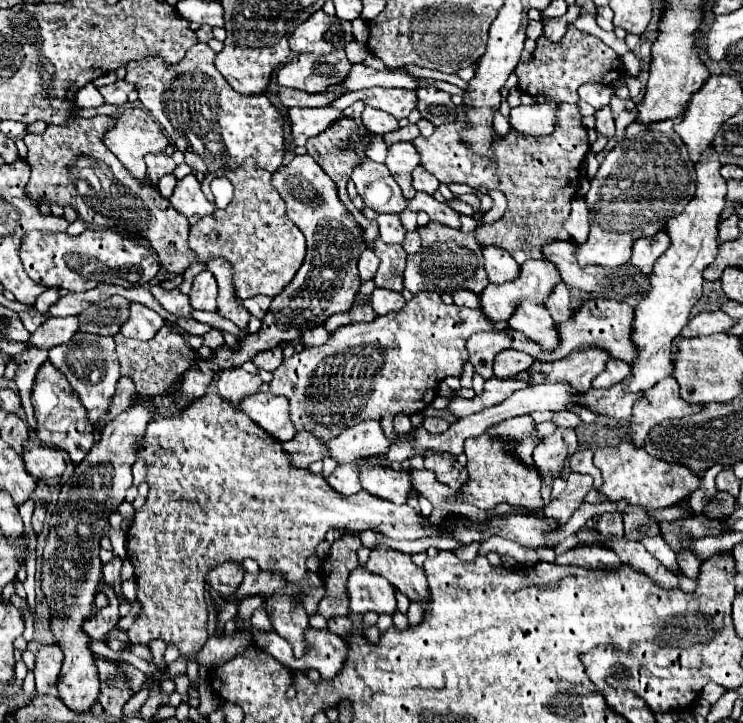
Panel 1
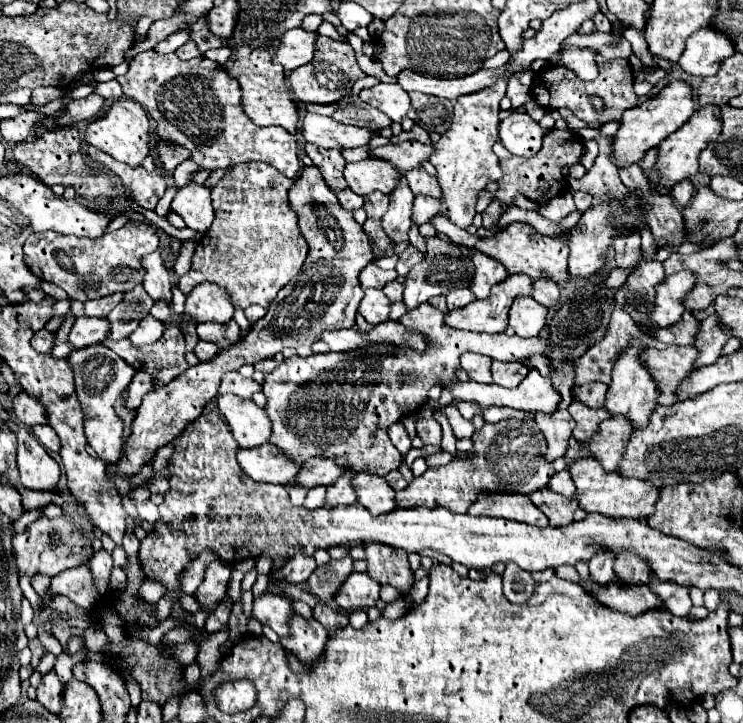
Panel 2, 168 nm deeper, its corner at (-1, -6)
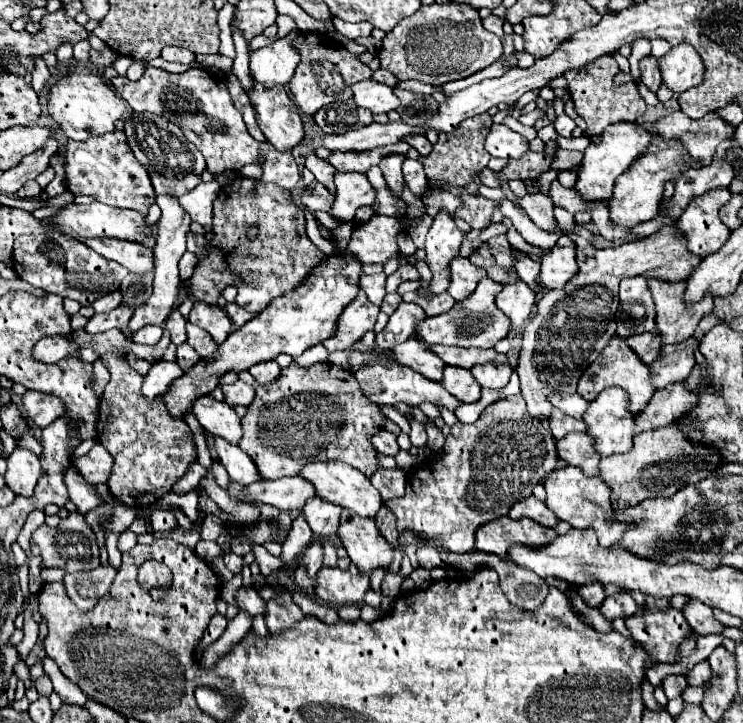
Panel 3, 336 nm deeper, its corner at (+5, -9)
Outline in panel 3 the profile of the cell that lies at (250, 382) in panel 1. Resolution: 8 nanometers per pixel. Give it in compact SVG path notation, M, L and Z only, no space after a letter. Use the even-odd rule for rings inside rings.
M236 381L232 385L222 385L224 401L230 405L250 405L254 401L254 387L246 385L244 381Z

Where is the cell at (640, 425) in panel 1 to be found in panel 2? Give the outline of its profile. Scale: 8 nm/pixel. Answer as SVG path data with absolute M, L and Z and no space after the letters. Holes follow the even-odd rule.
M614 416L604 420L598 426L596 434L580 444L590 456L594 456L602 464L604 470L610 472L618 468L630 434L632 434L632 424L624 416Z

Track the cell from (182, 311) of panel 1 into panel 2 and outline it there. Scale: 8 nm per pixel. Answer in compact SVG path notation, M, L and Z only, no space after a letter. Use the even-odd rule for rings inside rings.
M152 252L148 256L144 256L144 260L140 260L144 264L144 288L146 292L154 298L154 300L164 300L168 304L172 304L172 284L170 284L170 272L164 266L164 260L160 256L160 252Z

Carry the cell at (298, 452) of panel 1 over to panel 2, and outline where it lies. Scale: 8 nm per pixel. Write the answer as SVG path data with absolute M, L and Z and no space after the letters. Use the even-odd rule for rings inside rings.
M262 444L260 448L240 448L236 452L236 460L246 476L256 482L270 484L290 484L300 470L300 464L290 462L278 448L272 444Z

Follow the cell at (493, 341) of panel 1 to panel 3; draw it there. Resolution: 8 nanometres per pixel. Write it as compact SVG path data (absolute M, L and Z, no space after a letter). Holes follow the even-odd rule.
M446 365L444 369L444 379L442 385L456 395L458 399L462 399L464 403L472 403L480 399L480 383L474 379L472 371L466 367L454 367L454 365Z

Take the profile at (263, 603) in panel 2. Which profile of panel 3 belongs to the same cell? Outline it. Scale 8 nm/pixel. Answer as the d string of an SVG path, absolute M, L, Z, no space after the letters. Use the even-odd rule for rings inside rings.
M252 587L250 589L240 589L236 593L236 601L238 601L238 605L240 605L242 611L250 613L250 617L266 615L266 601Z

